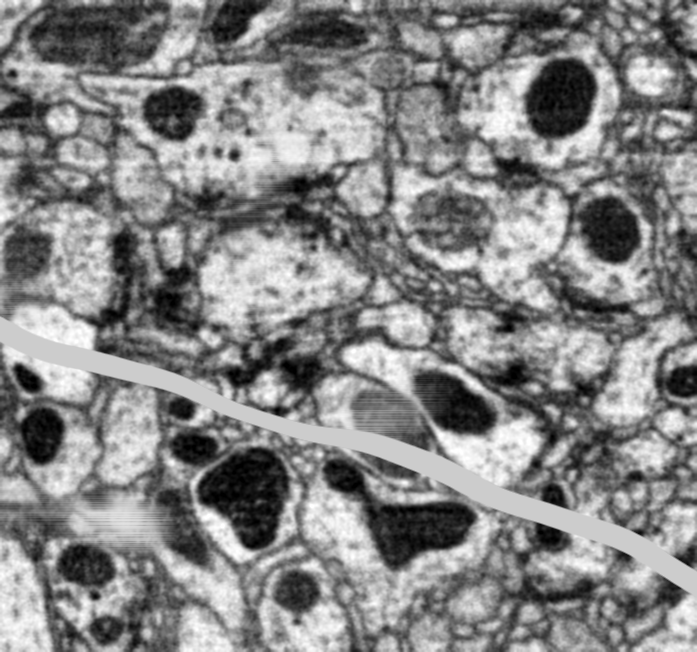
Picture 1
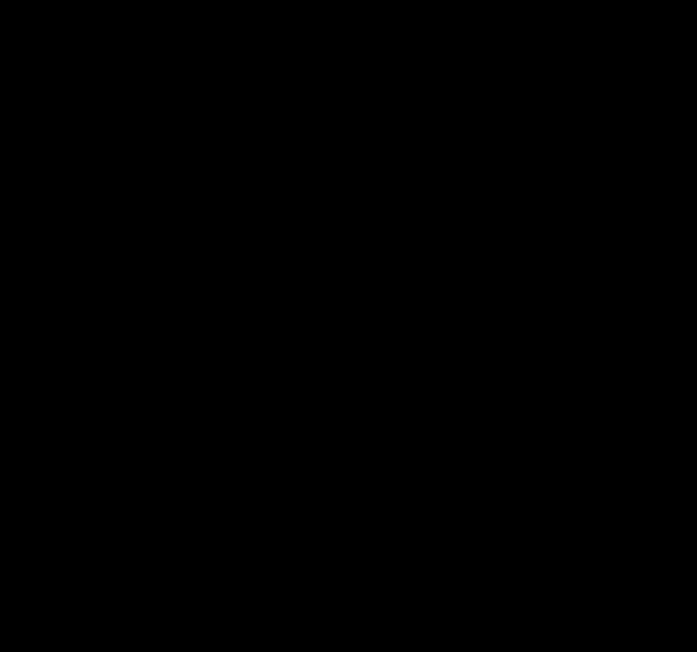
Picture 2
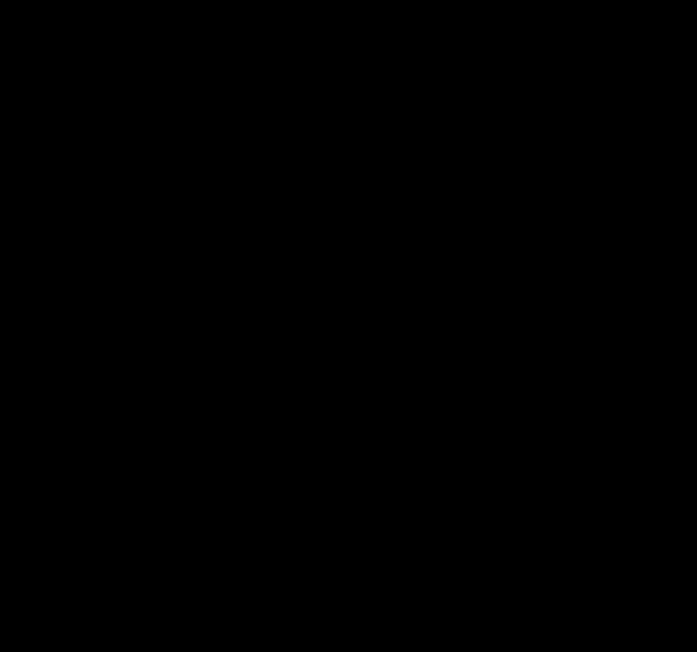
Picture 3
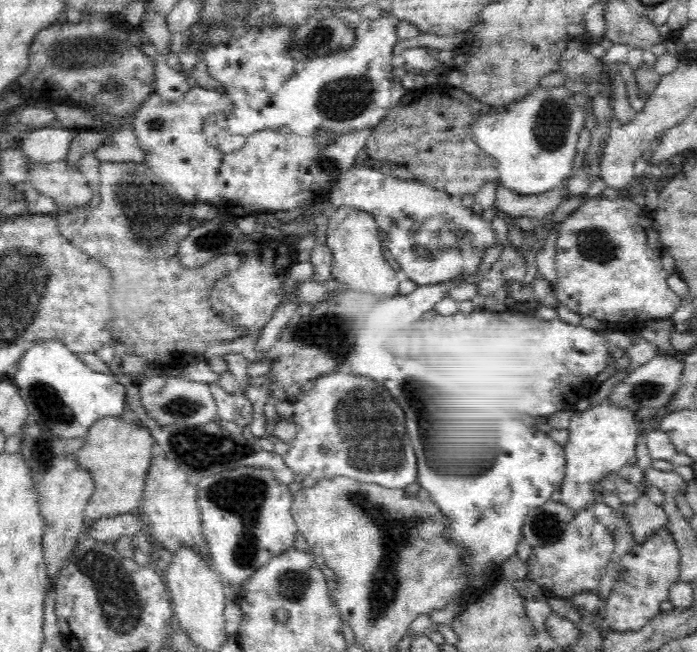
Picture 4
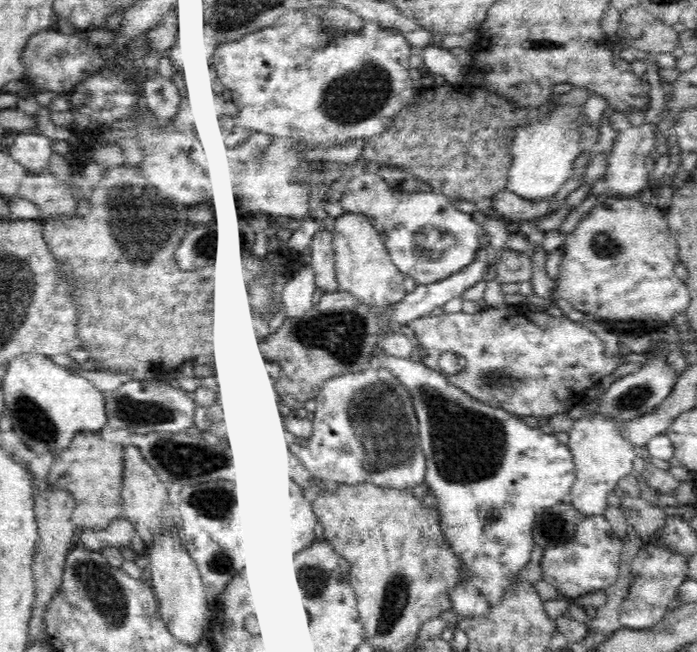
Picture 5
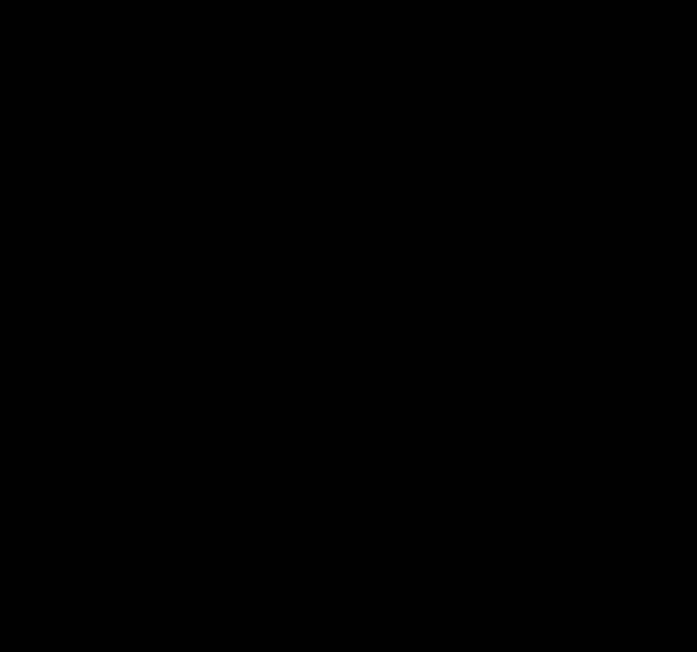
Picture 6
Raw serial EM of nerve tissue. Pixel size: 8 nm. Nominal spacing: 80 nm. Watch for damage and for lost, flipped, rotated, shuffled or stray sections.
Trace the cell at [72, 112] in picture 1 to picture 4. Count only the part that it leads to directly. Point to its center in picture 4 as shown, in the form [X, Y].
[46, 145]

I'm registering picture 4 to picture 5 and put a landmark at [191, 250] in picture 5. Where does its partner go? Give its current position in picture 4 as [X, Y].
[201, 248]

